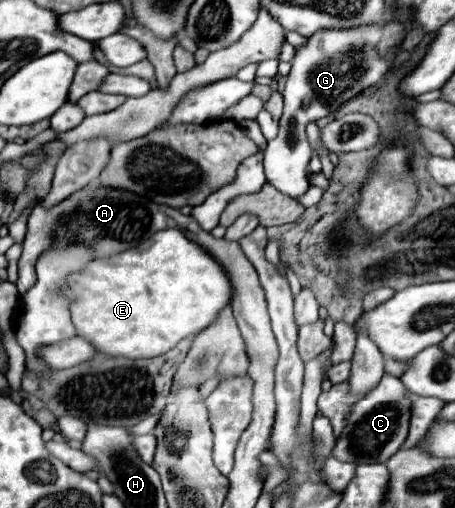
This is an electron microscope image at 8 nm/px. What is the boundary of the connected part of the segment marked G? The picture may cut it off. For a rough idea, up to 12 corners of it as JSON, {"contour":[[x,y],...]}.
{"contour":[[323,30],[297,48],[269,184],[307,192],[305,126],[379,84],[405,30]]}

